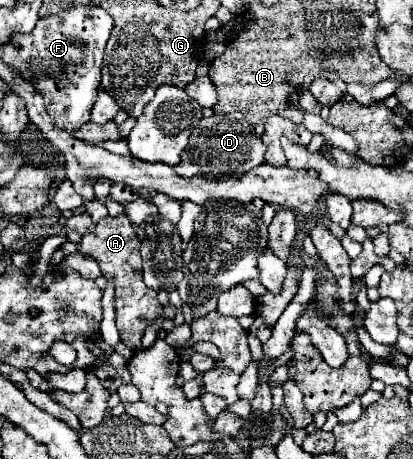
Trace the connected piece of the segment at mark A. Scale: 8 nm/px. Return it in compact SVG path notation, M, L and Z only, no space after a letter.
M126 214L98 222L96 228L90 234L86 234L82 238L82 242L78 244L78 254L96 260L100 270L102 270L102 276L116 290L116 294L114 294L116 326L118 326L122 342L130 350L142 350L142 336L144 336L146 326L154 318L158 318L158 314L162 312L162 306L156 298L156 292L150 290L142 280L142 272L144 272L142 264L144 262L142 262L142 256L140 256L140 246L142 246L142 242L140 242L138 234L132 228L132 222L128 220Z

